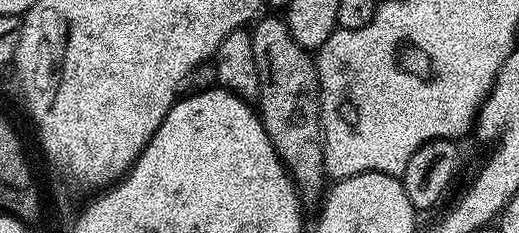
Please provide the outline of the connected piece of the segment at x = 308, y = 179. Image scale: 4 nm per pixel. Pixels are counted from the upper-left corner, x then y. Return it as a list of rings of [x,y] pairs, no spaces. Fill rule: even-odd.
[[[283,16],[263,17],[250,29],[260,76],[260,122],[266,127],[266,135],[270,135],[270,143],[274,143],[274,151],[284,160],[297,193],[305,202],[312,201],[326,189],[324,128],[320,125],[320,81],[316,78],[316,63],[313,54],[292,38]]]

